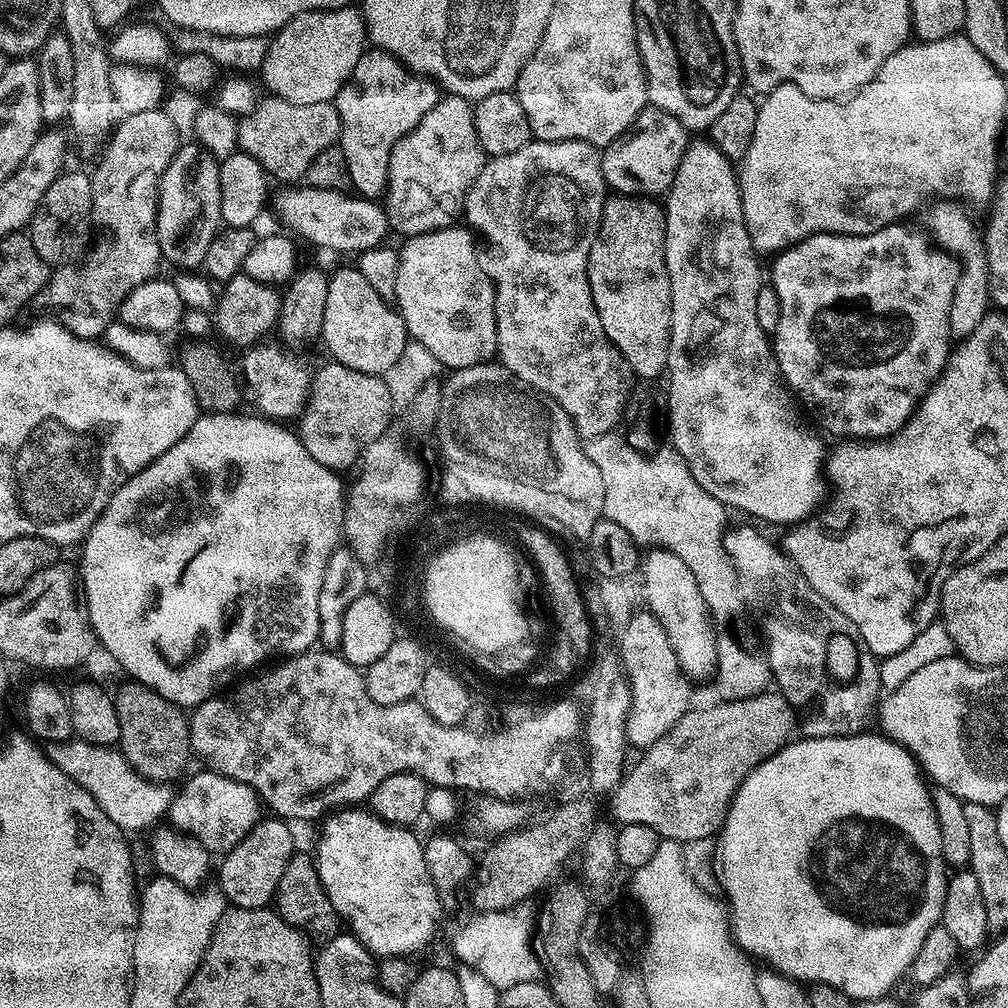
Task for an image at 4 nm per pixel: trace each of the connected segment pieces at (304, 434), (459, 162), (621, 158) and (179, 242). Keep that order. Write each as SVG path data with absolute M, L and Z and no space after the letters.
M328 362L325 368L317 370L316 376L314 372L311 377L308 398L298 417L298 435L302 446L306 446L306 454L310 454L314 462L341 470L351 464L353 467L359 461L360 452L374 442L374 438L388 431L393 423L392 414L394 407L390 390L383 376L362 374L350 370L350 366Z
M443 95L418 126L393 146L384 195L384 209L388 215L389 229L393 233L398 232L407 238L419 233L453 227L459 221L465 198L486 163L484 151L478 142L477 131L474 130L472 109L471 101L464 96Z
M645 106L640 111L638 118L627 128L614 142L603 145L600 152L600 165L604 175L605 185L613 193L621 196L642 196L645 198L656 198L667 193L674 182L674 174L678 170L678 162L682 162L682 154L688 149L690 133L678 122L676 116L666 114L666 110Z
M195 142L181 143L176 149L170 166L160 175L160 201L156 204L156 233L160 243L160 255L176 267L176 270L196 270L210 250L216 233L221 231L220 218L220 165L215 156Z

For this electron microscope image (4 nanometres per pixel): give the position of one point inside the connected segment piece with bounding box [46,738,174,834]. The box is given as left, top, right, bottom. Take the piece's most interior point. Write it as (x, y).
(130, 800)

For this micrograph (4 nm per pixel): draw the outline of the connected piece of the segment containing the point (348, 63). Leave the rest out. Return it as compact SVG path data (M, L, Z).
M355 7L333 8L331 12L303 12L294 17L290 22L286 22L286 26L282 26L279 32L271 37L268 45L268 53L264 59L264 64L260 68L259 79L264 79L264 84L269 88L271 95L277 100L285 100L286 102L294 102L295 104L313 104L314 102L332 102L342 90L342 86L350 78L350 74L354 70L354 66L358 66L358 58L366 51L366 33L364 30L364 20L359 11L354 10Z

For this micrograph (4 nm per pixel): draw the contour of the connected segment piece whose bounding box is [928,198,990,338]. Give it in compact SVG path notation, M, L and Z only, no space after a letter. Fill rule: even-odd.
M940 198L928 212L928 228L937 240L939 247L949 256L953 256L960 264L958 286L952 299L952 336L963 338L970 335L989 315L990 289L988 287L988 263L984 253L984 238L981 229L976 229L968 212L952 198Z

